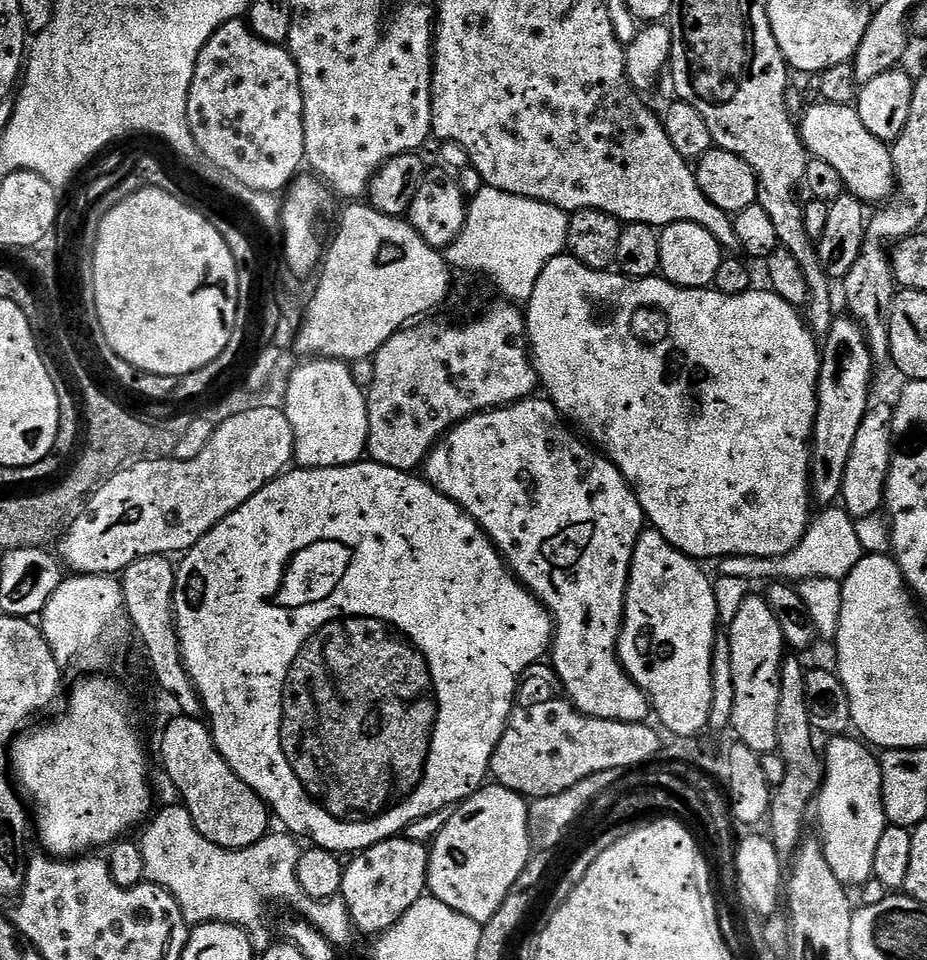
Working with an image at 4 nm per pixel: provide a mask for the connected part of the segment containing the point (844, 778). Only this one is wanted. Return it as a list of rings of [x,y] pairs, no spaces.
[[[848,740],[837,750],[836,756],[826,760],[824,784],[836,796],[826,797],[824,805],[820,808],[820,828],[824,831],[822,847],[830,870],[834,870],[834,878],[838,878],[838,882],[842,882],[846,886],[853,886],[852,884],[864,886],[873,879],[876,871],[878,846],[882,842],[882,834],[885,828],[889,827],[890,824],[887,814],[884,813],[884,791],[882,790],[880,761],[877,753],[872,753],[871,750],[873,751],[873,749],[868,748],[863,748],[862,745]]]

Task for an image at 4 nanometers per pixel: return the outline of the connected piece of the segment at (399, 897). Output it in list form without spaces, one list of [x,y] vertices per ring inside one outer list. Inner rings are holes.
[[[411,838],[383,840],[381,844],[353,855],[349,859],[352,861],[349,864],[347,861],[344,868],[340,892],[348,902],[346,908],[355,927],[360,927],[364,932],[379,934],[397,924],[406,914],[406,910],[410,910],[410,906],[414,906],[414,902],[425,895],[427,888],[424,887],[429,887],[429,859],[429,845]]]

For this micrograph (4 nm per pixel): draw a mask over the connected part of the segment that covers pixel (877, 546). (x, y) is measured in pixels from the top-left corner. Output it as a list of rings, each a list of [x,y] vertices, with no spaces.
[[[830,506],[820,518],[809,525],[806,535],[798,546],[780,556],[727,556],[720,561],[720,570],[728,578],[736,580],[781,580],[784,582],[799,582],[812,577],[836,580],[852,572],[854,566],[866,554],[885,553],[890,546],[890,532],[887,525],[879,519],[879,515],[866,517],[859,523],[842,506]]]

